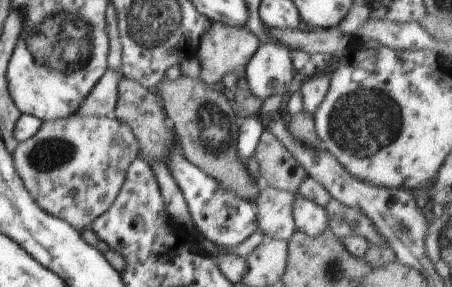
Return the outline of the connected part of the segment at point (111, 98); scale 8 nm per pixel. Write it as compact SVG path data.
M107 68L107 72L93 87L76 114L93 117L113 116L118 99L118 82L121 78L122 70Z

